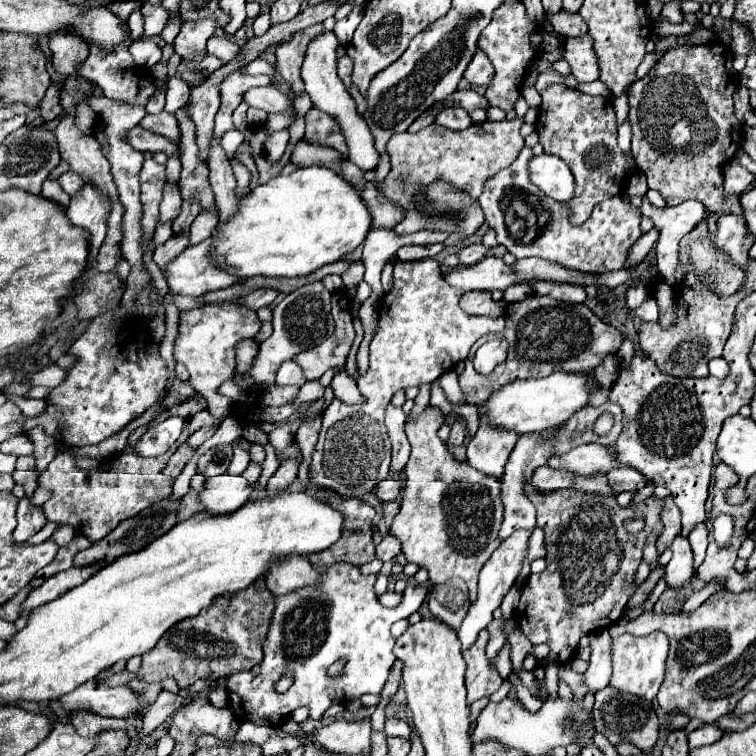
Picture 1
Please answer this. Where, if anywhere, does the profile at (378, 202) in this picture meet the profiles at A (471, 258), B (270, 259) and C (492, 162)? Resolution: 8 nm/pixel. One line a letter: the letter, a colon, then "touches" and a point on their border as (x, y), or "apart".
A: apart
B: touches (366, 207)
C: touches (397, 206)

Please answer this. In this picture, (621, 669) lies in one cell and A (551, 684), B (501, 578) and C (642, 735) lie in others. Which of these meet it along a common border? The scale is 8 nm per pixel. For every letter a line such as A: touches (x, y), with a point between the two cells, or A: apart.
A: apart
B: apart
C: touches (630, 693)

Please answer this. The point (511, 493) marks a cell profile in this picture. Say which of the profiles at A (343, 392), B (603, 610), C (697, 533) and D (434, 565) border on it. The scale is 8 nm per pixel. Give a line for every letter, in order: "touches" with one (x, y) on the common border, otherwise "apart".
A: apart
B: touches (532, 503)
C: apart
D: touches (502, 509)

